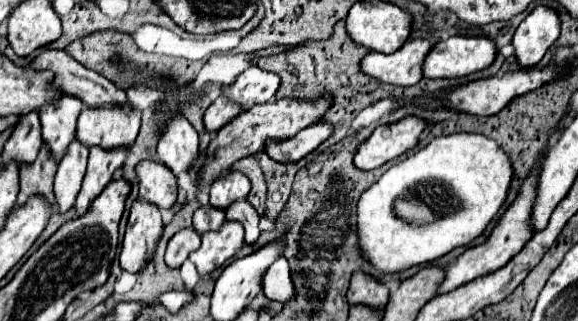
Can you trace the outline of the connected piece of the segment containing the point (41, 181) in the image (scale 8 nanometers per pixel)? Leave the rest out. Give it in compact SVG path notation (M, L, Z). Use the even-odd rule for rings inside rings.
M43 145L39 151L39 157L31 165L21 167L21 189L17 195L17 205L25 205L25 201L33 195L45 197L53 207L53 177L57 171L57 163L51 159L49 149Z

